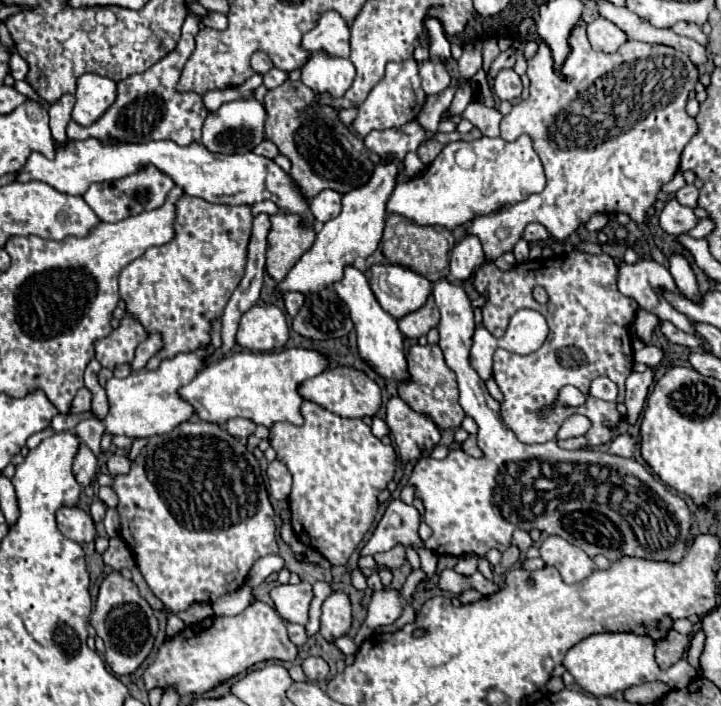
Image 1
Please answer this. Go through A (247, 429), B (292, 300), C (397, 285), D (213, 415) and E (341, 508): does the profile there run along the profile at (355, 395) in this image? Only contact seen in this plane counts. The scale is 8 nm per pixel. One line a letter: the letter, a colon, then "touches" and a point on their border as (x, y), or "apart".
A: apart
B: apart
C: apart
D: touches (308, 379)
E: touches (331, 411)

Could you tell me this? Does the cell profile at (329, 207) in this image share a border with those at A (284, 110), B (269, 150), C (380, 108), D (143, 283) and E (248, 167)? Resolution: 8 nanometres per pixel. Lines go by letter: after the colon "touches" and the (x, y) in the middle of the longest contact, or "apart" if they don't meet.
A: touches (325, 189)
B: apart
C: apart
D: apart
E: touches (310, 214)

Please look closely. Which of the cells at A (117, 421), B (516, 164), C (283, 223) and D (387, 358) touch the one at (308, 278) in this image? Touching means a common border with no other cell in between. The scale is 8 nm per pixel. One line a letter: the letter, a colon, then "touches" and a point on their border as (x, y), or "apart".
A: apart
B: touches (388, 199)
C: touches (300, 257)
D: touches (343, 274)

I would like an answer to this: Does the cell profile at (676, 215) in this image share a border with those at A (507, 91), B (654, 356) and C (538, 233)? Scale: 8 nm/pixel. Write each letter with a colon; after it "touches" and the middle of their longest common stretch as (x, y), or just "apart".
A: apart
B: apart
C: apart

